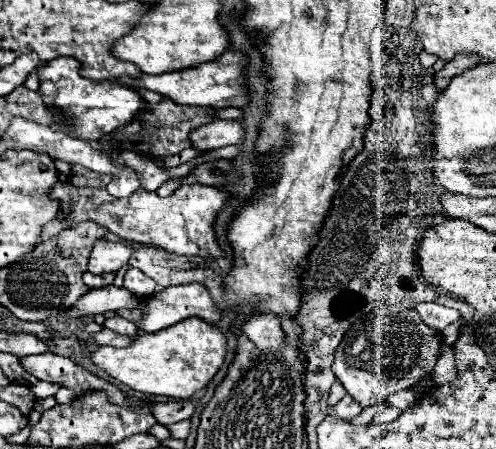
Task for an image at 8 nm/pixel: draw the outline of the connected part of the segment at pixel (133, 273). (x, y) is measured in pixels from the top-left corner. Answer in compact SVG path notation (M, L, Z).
M130 268L124 276L124 286L134 292L134 294L154 294L156 292L156 282L152 278L148 278L144 272L140 272L138 268Z

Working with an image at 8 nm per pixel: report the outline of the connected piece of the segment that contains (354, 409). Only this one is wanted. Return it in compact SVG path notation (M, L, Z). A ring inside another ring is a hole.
M348 394L334 406L334 414L338 418L342 418L342 420L350 420L350 418L358 416L360 412L362 412L362 406L358 402L354 402Z

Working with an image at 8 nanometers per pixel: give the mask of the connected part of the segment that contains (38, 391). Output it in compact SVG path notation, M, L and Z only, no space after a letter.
M40 380L38 384L32 386L32 392L36 398L48 398L48 396L54 396L62 386L60 384L54 384L54 382L44 382Z

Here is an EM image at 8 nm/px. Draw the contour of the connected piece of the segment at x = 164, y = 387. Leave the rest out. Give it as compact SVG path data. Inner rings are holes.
M194 316L190 320L182 320L182 324L174 324L174 328L164 328L162 332L144 332L128 348L100 346L92 354L96 366L104 368L112 378L120 380L132 390L144 394L162 394L176 400L188 400L202 390L222 368L224 358L226 336L220 332L220 328Z

